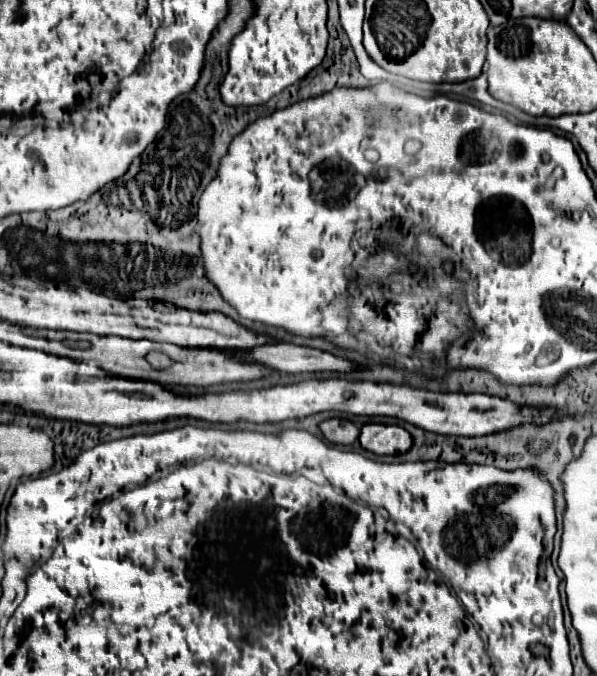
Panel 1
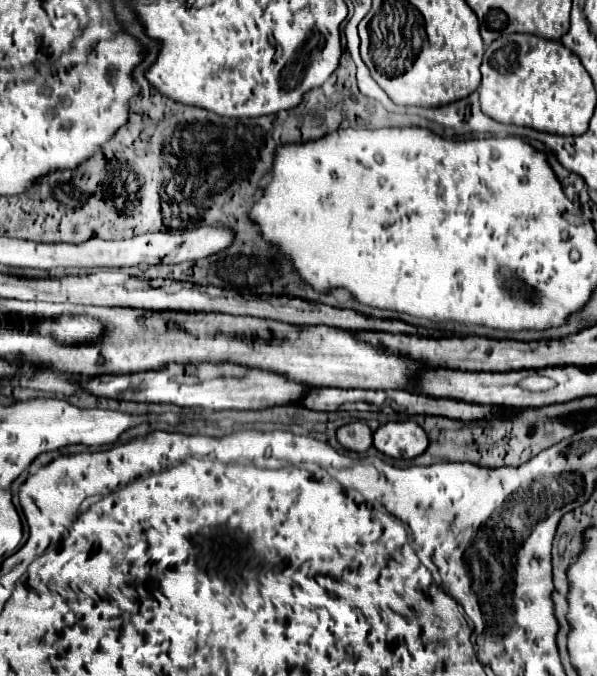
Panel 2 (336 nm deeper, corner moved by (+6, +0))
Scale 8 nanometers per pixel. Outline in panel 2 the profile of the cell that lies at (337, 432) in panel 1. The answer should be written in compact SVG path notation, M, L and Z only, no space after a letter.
M349 422L337 430L337 440L343 448L353 452L365 452L373 444L373 432L365 422Z

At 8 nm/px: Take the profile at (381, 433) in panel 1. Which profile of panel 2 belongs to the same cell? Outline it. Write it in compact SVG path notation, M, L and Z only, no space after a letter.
M413 420L381 424L373 434L373 446L393 458L415 458L427 444L425 430Z

